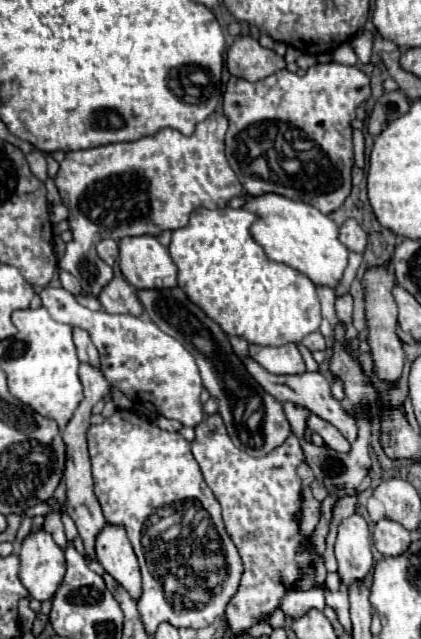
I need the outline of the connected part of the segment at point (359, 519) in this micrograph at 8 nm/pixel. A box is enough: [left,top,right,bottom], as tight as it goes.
[336,515,374,587]

